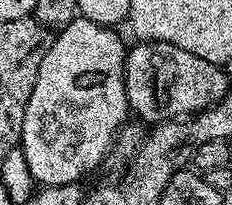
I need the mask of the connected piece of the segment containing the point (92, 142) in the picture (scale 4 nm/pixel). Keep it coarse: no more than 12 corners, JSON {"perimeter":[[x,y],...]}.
{"perimeter":[[73,20],[24,110],[35,185],[78,184],[128,117],[127,45]]}

